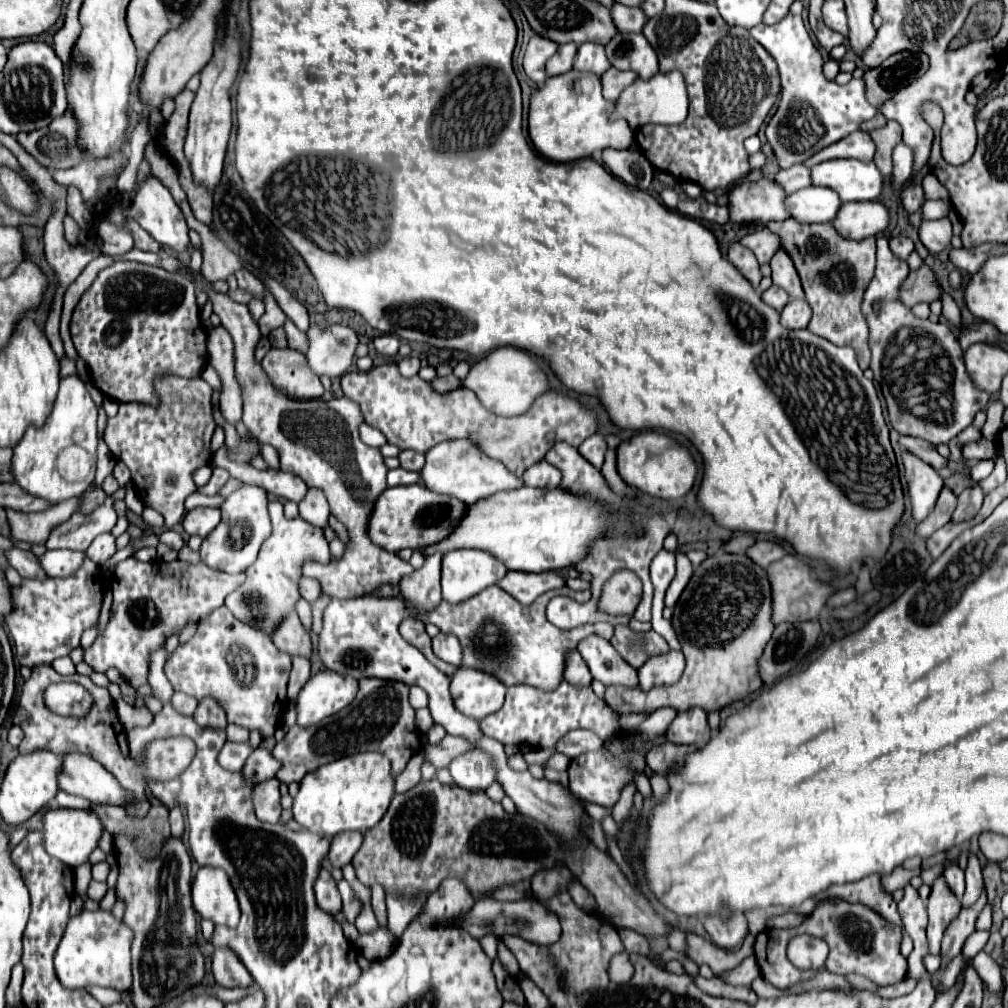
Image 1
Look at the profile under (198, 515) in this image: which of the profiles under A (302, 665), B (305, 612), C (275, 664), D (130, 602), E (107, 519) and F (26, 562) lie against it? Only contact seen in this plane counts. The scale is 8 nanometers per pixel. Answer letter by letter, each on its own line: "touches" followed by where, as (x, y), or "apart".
A: apart
B: apart
C: apart
D: apart
E: apart
F: apart

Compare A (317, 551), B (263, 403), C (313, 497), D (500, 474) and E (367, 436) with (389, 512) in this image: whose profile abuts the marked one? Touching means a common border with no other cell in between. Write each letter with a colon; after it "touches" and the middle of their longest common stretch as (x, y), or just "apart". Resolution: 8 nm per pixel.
A: apart
B: touches (369, 523)
C: apart
D: touches (444, 493)
E: apart

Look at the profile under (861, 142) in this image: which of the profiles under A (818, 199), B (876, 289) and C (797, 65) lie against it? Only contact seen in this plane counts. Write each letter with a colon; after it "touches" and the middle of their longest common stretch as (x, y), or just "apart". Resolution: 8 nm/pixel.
A: apart
B: apart
C: touches (831, 144)

